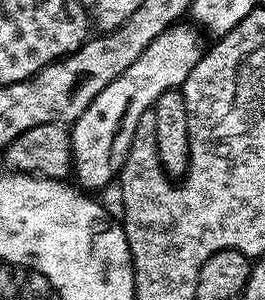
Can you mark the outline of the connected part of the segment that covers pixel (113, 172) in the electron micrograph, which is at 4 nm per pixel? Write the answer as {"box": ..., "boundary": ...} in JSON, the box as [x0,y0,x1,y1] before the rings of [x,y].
{"box":[70,23,204,189],"boundary":[[[190,23],[172,24],[157,34],[157,38],[145,46],[141,58],[137,58],[137,62],[133,62],[125,74],[109,82],[109,86],[105,86],[105,90],[101,90],[101,94],[89,102],[85,114],[81,114],[81,118],[70,125],[73,176],[80,189],[103,188],[122,172],[137,122],[141,122],[141,114],[152,111],[161,94],[182,89],[193,66],[197,66],[203,56],[203,38],[204,33]]]}

